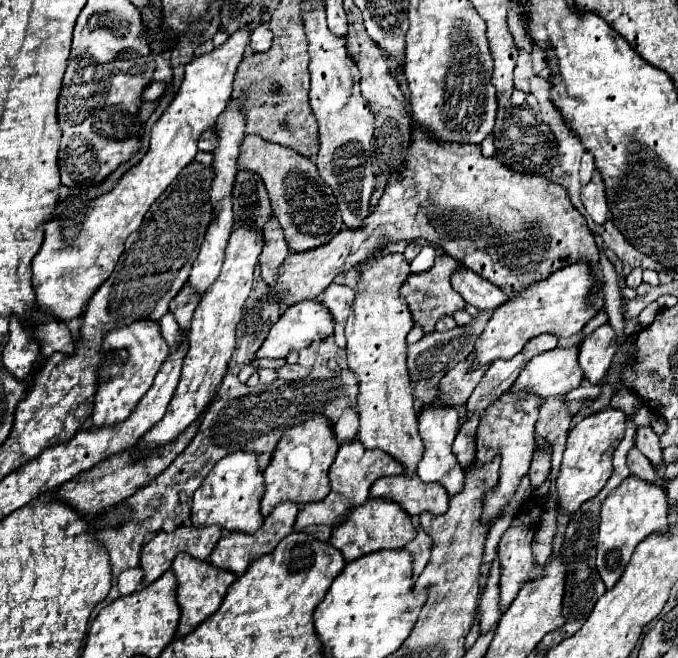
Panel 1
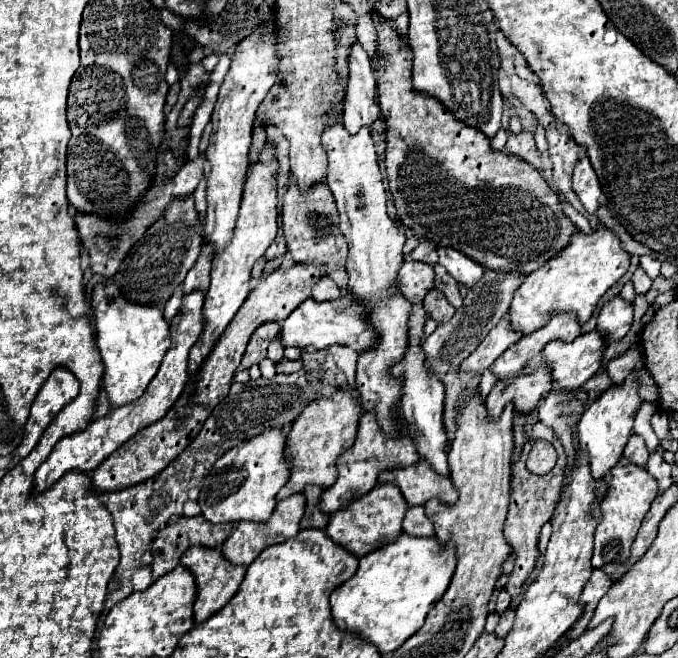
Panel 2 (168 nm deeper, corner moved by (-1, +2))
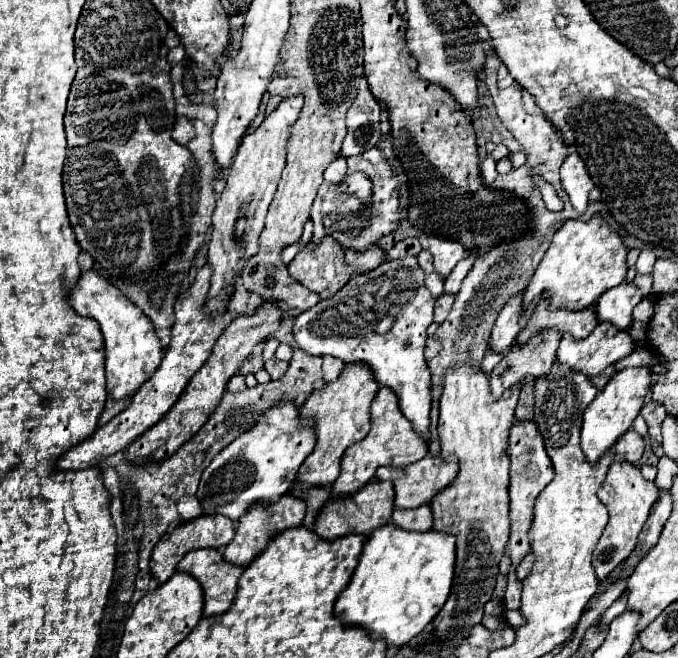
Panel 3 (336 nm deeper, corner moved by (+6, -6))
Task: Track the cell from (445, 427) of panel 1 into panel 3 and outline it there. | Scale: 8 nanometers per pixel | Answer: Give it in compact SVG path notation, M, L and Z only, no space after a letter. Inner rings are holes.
M416 257L390 259L370 273L354 275L348 283L346 289L340 289L330 299L322 299L294 319L294 339L310 355L332 355L344 363L366 365L378 385L396 393L402 415L428 443L432 393L424 345L426 329L432 323L434 299L424 287L424 271Z

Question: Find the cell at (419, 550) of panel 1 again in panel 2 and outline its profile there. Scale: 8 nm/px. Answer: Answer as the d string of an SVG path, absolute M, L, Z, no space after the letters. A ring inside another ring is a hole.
M423 505L407 509L405 521L403 521L403 531L409 535L419 535L419 537L431 537L433 535L433 523L427 519Z

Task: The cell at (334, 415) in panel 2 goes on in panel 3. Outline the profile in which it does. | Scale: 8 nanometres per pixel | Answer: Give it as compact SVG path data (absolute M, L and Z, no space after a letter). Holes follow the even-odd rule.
M346 365L334 383L326 383L322 389L316 389L310 395L310 399L300 409L300 419L314 423L312 429L316 433L316 445L298 471L298 483L328 487L336 481L340 475L340 459L344 451L364 439L370 429L370 403L376 395L376 389L378 383L374 381L370 369L364 369L364 365Z

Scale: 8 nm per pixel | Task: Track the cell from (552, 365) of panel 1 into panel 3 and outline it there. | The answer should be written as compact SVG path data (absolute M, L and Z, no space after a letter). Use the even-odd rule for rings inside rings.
M600 323L586 339L580 341L574 341L572 335L564 333L558 345L556 361L588 377L594 377L632 353L632 349L634 341L630 339L628 331L618 331L610 323Z

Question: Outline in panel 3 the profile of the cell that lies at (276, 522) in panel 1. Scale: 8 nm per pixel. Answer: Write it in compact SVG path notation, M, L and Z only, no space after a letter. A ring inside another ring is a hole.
M284 495L280 501L272 503L272 505L266 505L266 507L252 507L246 517L242 517L242 521L238 521L238 527L236 527L236 535L234 539L226 545L224 549L224 559L228 563L234 563L234 565L248 565L266 545L268 541L282 533L284 529L292 529L292 527L298 527L304 519L304 513L306 513L306 503L302 499L296 499L292 495Z

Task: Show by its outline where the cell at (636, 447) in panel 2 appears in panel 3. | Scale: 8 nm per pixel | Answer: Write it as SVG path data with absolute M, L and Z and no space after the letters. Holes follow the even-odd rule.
M628 429L614 445L614 451L616 451L618 459L628 461L632 465L638 465L642 453L644 453L644 439L638 433L634 433L632 429Z

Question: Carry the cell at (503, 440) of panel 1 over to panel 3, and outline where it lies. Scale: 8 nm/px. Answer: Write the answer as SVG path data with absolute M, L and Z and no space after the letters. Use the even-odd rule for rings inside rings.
M544 331L524 347L512 347L490 375L492 395L498 397L516 383L524 385L528 379L536 381L546 377L556 361L560 337L562 335L558 331Z

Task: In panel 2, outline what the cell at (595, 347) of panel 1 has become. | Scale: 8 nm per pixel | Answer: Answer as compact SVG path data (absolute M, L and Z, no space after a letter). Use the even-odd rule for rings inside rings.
M621 295L607 301L597 317L597 329L605 333L607 341L619 341L627 335L633 323L633 303L625 301Z

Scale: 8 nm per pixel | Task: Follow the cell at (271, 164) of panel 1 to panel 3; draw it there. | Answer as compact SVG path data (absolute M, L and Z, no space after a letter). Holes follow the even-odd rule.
M324 237L318 245L308 241L288 263L288 273L322 299L340 291L352 275L344 263L344 249L332 237Z

